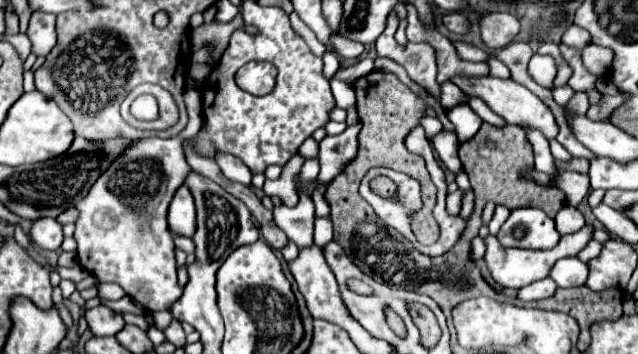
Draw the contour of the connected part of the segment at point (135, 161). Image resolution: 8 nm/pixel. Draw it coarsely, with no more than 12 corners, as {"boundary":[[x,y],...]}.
{"boundary":[[133,143],[77,203],[77,257],[145,311],[183,293],[167,207],[191,167]]}

